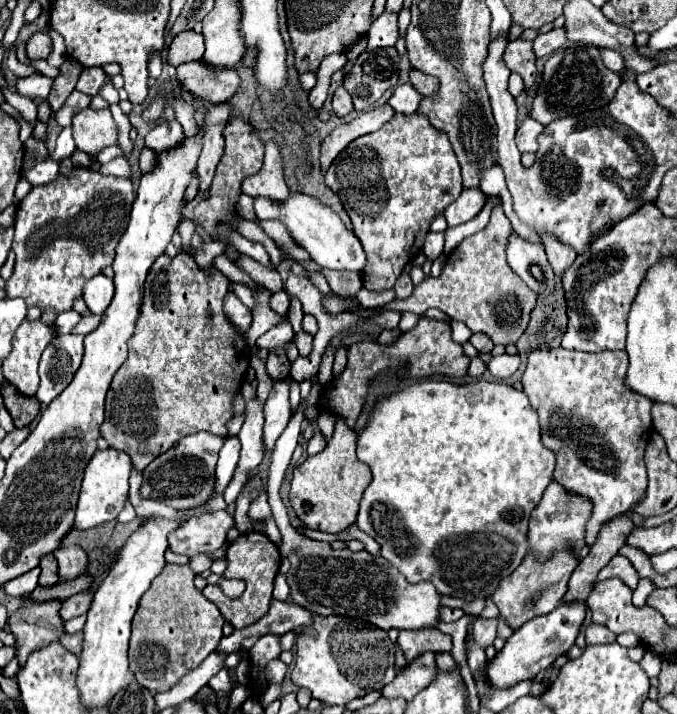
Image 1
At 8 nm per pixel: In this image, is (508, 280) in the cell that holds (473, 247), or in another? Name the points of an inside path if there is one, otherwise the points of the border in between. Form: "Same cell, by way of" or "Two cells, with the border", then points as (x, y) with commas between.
Same cell, by way of (484, 272)

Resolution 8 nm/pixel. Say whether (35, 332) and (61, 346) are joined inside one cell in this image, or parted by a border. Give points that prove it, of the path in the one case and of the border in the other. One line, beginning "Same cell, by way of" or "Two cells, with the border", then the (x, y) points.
Two cells, with the border (35, 396), (40, 384), (38, 367), (40, 364), (42, 353), (45, 351), (45, 348), (47, 348), (47, 346), (58, 335)

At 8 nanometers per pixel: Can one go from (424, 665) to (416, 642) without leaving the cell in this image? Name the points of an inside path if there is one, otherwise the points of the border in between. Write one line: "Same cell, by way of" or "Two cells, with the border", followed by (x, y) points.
Two cells, with the border (408, 663), (413, 662), (413, 660), (416, 660), (420, 655), (423, 655), (425, 652), (433, 652), (435, 654)

